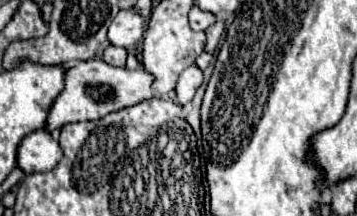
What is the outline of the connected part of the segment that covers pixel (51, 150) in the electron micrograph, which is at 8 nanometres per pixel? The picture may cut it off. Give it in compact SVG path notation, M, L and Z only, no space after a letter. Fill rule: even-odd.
M35 130L27 138L23 138L17 150L17 166L25 174L47 172L53 170L63 158L63 148L47 130Z

